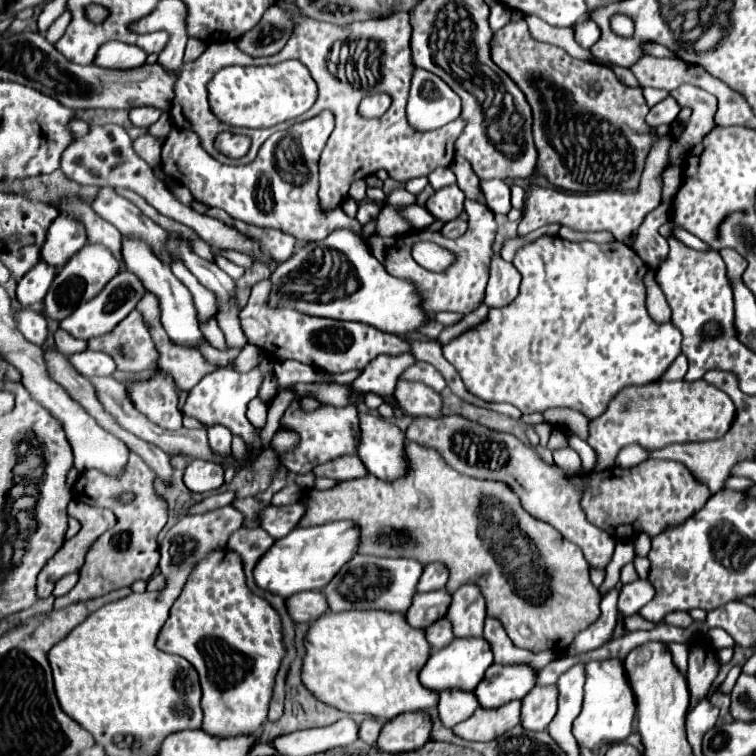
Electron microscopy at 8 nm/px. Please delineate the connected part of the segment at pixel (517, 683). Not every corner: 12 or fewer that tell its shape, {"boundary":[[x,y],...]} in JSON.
{"boundary":[[493,664],[475,688],[485,708],[521,700],[537,682],[529,664]]}

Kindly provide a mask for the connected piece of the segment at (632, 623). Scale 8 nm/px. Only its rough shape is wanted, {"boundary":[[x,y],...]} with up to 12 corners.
{"boundary":[[639,614],[625,618],[625,632],[653,630]]}

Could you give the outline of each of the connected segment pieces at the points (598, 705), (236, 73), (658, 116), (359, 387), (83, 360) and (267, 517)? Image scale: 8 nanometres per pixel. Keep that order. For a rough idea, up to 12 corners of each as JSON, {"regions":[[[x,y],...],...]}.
{"regions":[[[623,660],[589,662],[573,736],[585,748],[633,732]],[[301,62],[229,66],[207,84],[221,122],[269,128],[307,112]],[[667,96],[647,114],[647,124],[657,128],[677,120],[681,106]],[[413,354],[381,356],[351,382],[353,392],[393,394]],[[93,350],[69,360],[83,376],[109,376],[117,368],[111,356]],[[305,504],[269,506],[261,526],[273,538],[287,536],[303,516]]]}

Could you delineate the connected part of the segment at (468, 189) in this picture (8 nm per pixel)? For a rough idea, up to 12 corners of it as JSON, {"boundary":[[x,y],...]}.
{"boundary":[[455,156],[451,170],[467,200],[479,202],[479,178],[469,162]]}

